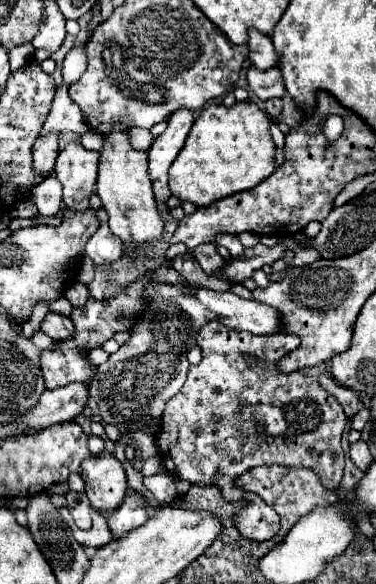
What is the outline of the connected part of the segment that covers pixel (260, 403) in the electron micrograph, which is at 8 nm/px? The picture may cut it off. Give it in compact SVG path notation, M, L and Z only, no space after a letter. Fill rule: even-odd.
M210 321L210 323L206 323L206 325L198 331L198 347L202 349L202 361L200 361L198 365L194 365L194 367L188 369L186 385L180 389L180 393L176 393L176 395L166 403L164 413L162 413L162 421L160 421L160 431L156 433L158 455L160 455L160 459L164 461L166 469L168 469L174 477L186 479L186 481L190 481L190 483L214 485L214 487L218 487L218 489L222 491L222 495L224 495L224 499L226 499L228 503L234 503L234 501L246 501L246 503L248 503L248 505L234 517L234 525L236 525L236 529L240 531L242 537L252 539L252 541L268 541L268 539L272 539L272 537L278 533L278 529L280 529L280 517L278 517L278 513L276 513L274 509L270 509L258 495L246 493L246 491L242 491L240 487L236 487L232 481L234 481L238 475L242 475L244 471L248 471L248 469L252 469L252 467L272 465L272 463L286 465L286 467L308 467L308 469L312 469L312 471L320 477L320 481L322 481L322 485L324 485L326 489L334 491L334 489L340 485L342 471L344 471L344 449L342 449L342 445L340 445L340 439L342 439L342 431L344 431L344 427L346 427L346 415L344 415L344 411L342 411L342 405L340 405L332 395L328 395L324 389L320 389L320 385L318 385L320 367L324 367L324 365L314 365L314 367L310 367L310 369L298 369L298 371L294 371L294 373L282 373L282 371L276 367L276 361L280 361L286 353L294 351L298 345L300 345L300 341L298 341L298 337L294 337L294 335L284 335L284 333L280 333L280 335L252 335L252 333L246 333L246 331L230 329L230 327L222 325L220 321ZM246 355L256 357L262 365L248 367L248 365L246 365L246 359L244 359Z

